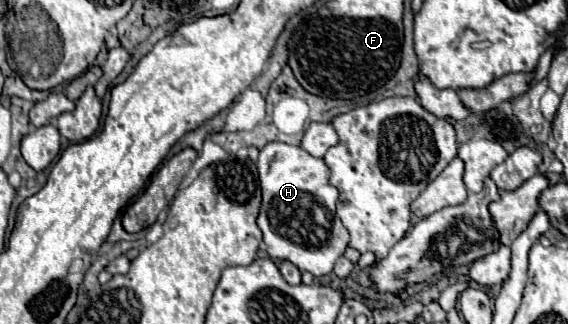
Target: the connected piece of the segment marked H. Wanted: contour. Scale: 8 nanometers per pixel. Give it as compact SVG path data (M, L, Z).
M270 142L260 150L256 166L262 188L258 226L270 258L290 260L296 268L308 270L314 276L330 274L334 262L348 246L348 230L336 216L338 190L328 182L326 162L310 156L300 146Z

